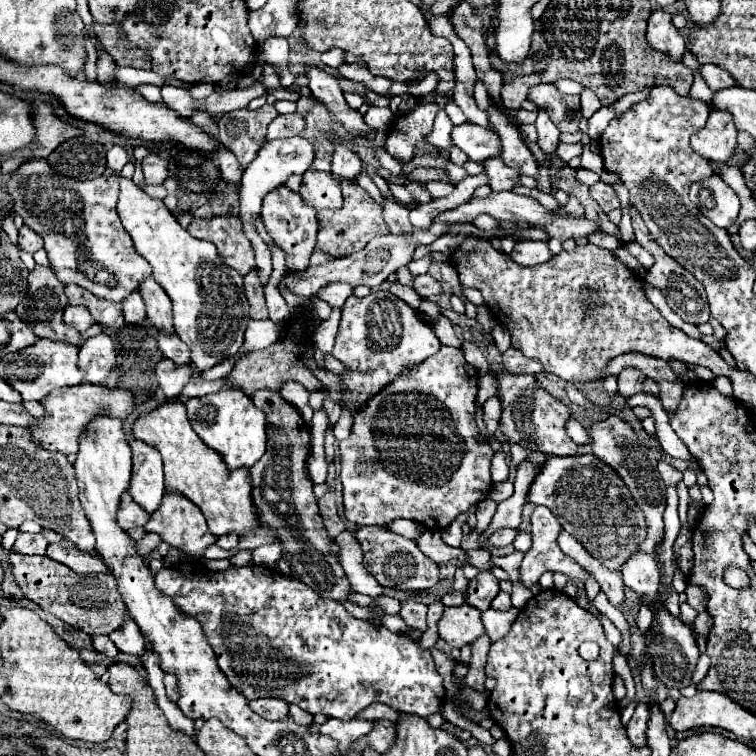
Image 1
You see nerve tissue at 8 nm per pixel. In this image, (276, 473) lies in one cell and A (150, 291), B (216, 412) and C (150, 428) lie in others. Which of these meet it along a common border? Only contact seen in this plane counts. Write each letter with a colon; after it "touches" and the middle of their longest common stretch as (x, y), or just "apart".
A: apart
B: touches (265, 429)
C: touches (251, 499)

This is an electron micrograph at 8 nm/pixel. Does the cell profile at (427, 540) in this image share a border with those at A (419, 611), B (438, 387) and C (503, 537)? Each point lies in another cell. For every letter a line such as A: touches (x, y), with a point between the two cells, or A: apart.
A: apart
B: touches (432, 530)
C: apart

